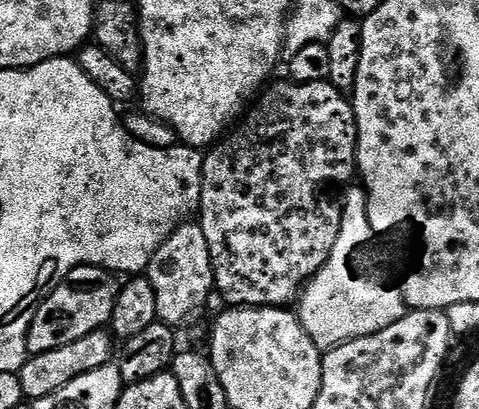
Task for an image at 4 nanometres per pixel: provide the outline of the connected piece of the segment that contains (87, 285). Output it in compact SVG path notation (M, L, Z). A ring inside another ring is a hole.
M82 264L79 268L70 269L31 313L27 321L27 351L37 356L46 350L78 342L78 338L84 338L91 332L101 331L112 319L117 291L117 277L105 268Z

